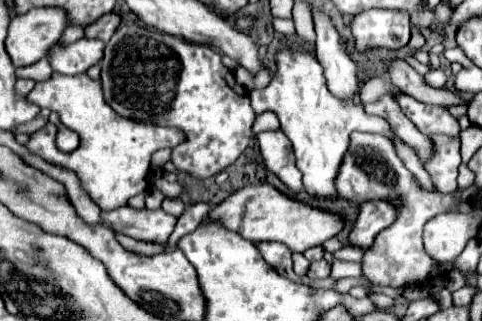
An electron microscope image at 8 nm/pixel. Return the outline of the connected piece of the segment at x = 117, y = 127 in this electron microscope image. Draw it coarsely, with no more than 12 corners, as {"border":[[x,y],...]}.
{"border":[[53,74],[27,98],[49,122],[27,148],[77,172],[101,210],[149,186],[151,154],[185,138],[115,114],[101,82]]}

